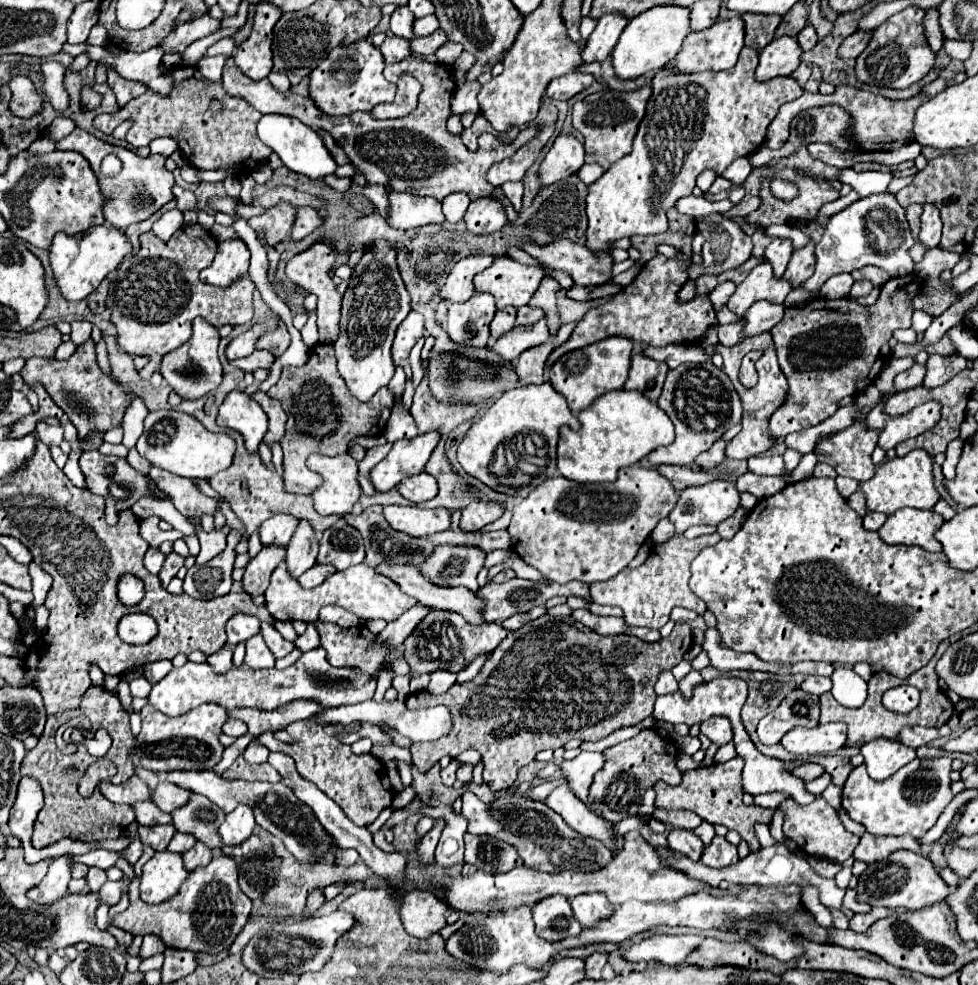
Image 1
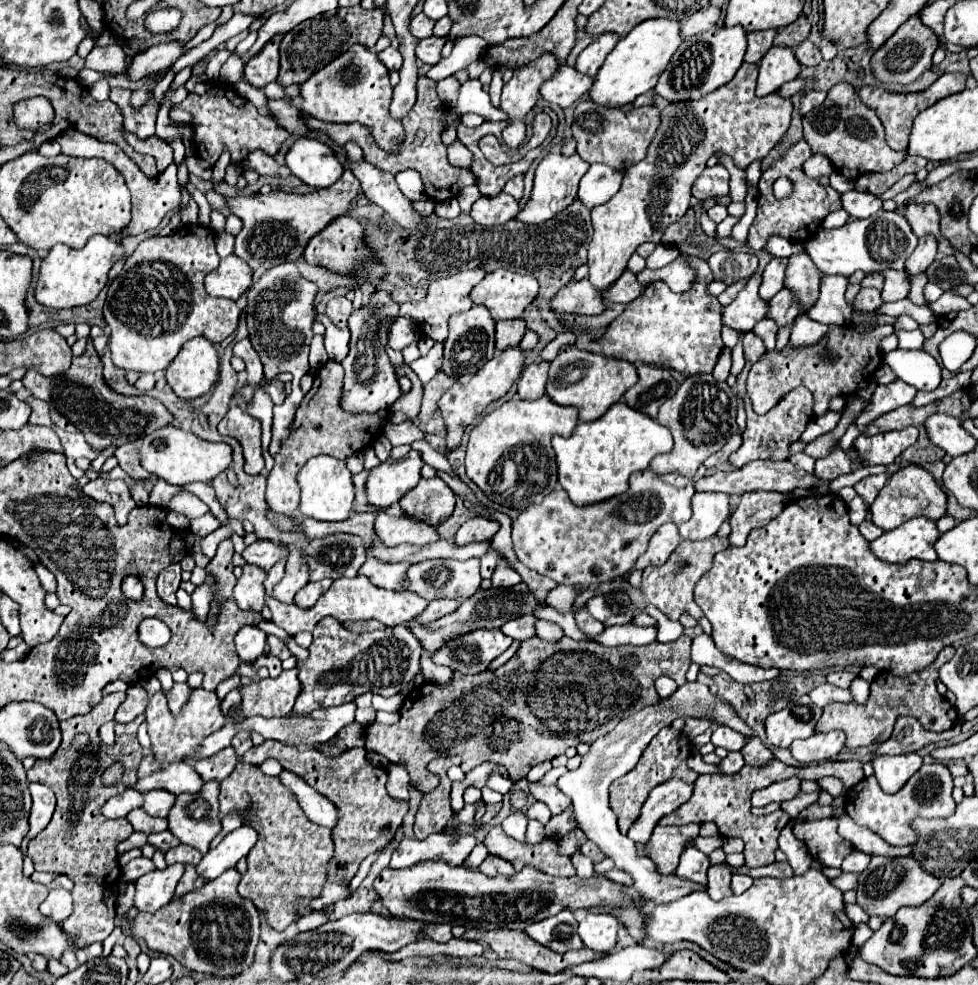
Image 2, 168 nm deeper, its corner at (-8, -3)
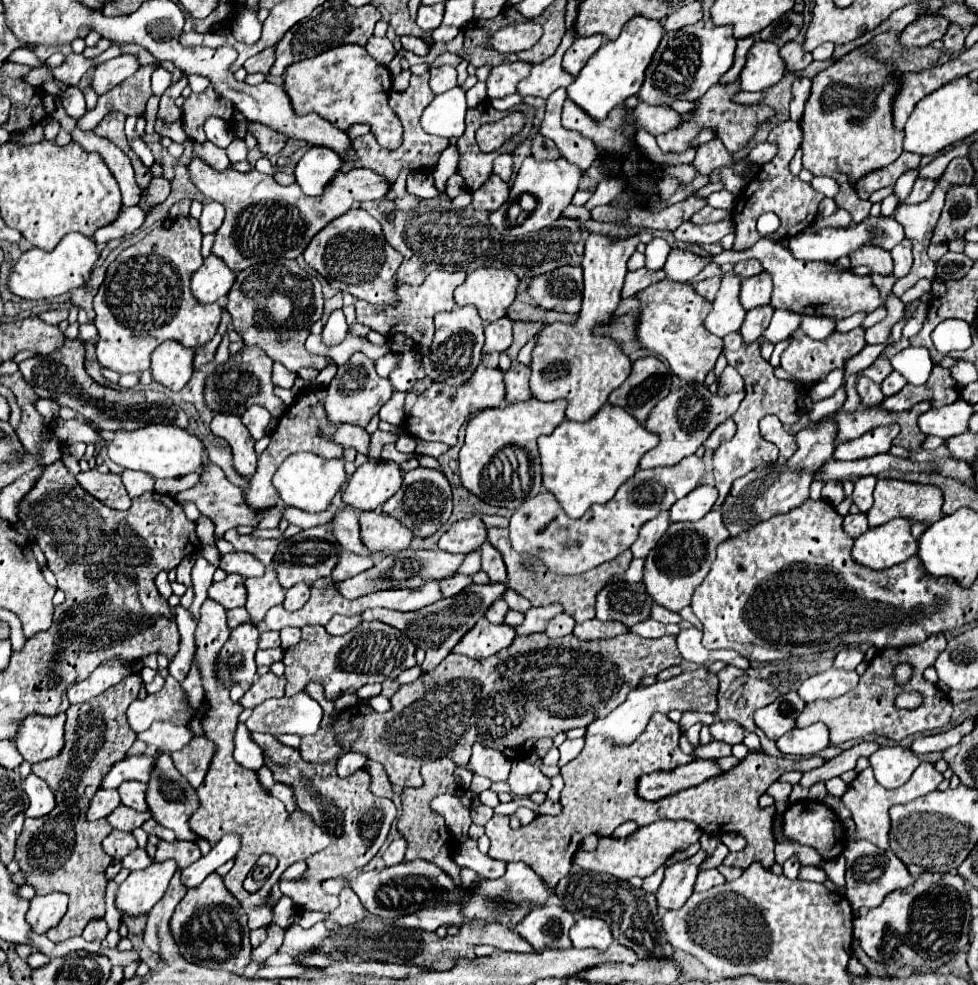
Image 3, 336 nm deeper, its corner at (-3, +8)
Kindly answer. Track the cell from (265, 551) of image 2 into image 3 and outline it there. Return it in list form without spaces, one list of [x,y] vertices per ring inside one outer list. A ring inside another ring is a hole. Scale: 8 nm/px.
[[[239,550],[225,554],[225,556],[221,558],[219,568],[223,568],[223,570],[229,572],[229,574],[231,574],[231,572],[239,572],[239,574],[245,576],[245,578],[263,576],[263,572],[265,572],[265,566],[263,566],[255,556],[251,556],[249,552],[239,552]]]

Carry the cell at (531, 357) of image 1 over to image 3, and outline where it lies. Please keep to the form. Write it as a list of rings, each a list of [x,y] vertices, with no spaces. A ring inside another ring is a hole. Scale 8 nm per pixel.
[[[517,364],[505,372],[505,386],[507,386],[507,402],[521,402],[531,398],[531,388],[529,388],[529,374],[531,366]]]

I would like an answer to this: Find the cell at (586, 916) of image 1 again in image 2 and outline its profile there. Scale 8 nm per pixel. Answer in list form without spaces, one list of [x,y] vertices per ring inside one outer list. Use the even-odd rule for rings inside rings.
[[[588,911],[586,919],[578,927],[578,935],[584,947],[598,953],[608,953],[616,947],[618,927],[620,925],[612,915],[606,915],[600,911]]]

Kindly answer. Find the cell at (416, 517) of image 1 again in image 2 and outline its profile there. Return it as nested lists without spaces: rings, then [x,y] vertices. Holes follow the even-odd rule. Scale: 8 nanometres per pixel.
[[[384,511],[378,513],[374,531],[378,539],[386,547],[394,547],[400,543],[410,543],[410,545],[428,545],[432,541],[438,541],[438,533],[434,527],[428,527],[426,523],[416,523],[414,519],[408,517],[392,517]]]

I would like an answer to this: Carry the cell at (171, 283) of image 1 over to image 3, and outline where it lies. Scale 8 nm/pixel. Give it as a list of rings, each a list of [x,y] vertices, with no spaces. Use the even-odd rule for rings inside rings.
[[[191,216],[177,218],[169,228],[153,228],[143,240],[125,248],[107,268],[105,282],[101,284],[95,296],[95,326],[99,330],[97,338],[97,360],[101,366],[111,368],[119,374],[125,372],[143,372],[151,364],[151,354],[165,340],[177,340],[183,346],[197,348],[207,344],[215,334],[221,322],[223,308],[215,304],[199,304],[195,296],[191,296],[191,274],[203,264],[201,256],[201,240],[203,234],[199,230],[199,222]]]

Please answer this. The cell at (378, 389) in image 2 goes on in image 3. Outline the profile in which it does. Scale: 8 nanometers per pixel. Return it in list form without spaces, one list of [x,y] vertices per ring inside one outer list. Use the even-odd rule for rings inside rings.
[[[355,352],[349,362],[341,364],[337,368],[337,376],[327,386],[327,398],[325,398],[325,410],[327,418],[331,422],[347,422],[357,426],[367,426],[369,420],[379,412],[379,408],[391,398],[393,384],[389,378],[381,378],[375,370],[375,362],[369,360],[363,352]]]

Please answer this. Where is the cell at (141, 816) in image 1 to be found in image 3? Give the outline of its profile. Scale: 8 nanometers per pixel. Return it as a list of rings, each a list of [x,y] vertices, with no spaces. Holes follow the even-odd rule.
[[[117,806],[109,816],[109,824],[117,830],[123,830],[123,832],[133,832],[135,828],[139,828],[145,820],[151,818],[151,812],[135,812],[131,808],[123,808],[123,806]]]

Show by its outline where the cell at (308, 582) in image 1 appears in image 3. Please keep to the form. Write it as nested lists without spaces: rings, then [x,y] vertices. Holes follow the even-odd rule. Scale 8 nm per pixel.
[[[295,584],[285,592],[285,600],[283,606],[287,610],[297,610],[301,608],[305,602],[309,600],[309,586],[307,584]]]

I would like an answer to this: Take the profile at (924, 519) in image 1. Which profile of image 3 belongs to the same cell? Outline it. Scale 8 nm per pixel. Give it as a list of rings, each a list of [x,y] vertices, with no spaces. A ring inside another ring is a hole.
[[[895,518],[879,528],[869,528],[855,540],[853,560],[873,570],[891,568],[917,554],[917,540],[911,534],[913,520]]]

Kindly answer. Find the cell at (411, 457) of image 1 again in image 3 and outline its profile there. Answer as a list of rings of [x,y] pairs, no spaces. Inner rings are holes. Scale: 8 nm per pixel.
[[[367,460],[349,478],[343,492],[345,504],[359,510],[377,510],[403,484],[403,470],[397,462]]]

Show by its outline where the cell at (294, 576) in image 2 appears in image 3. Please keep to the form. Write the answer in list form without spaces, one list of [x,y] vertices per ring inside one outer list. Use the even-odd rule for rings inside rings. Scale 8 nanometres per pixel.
[[[267,570],[261,578],[247,578],[247,604],[245,608],[251,614],[251,622],[257,624],[265,618],[267,610],[283,602],[285,588],[275,580],[275,572]]]

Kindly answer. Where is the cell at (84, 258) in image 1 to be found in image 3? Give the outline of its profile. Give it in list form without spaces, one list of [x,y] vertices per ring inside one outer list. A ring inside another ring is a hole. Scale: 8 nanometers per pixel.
[[[71,232],[51,252],[41,250],[41,248],[31,248],[31,250],[23,252],[23,256],[11,268],[9,288],[13,294],[17,294],[19,298],[25,298],[25,300],[61,296],[69,290],[75,290],[75,288],[81,288],[83,284],[87,284],[97,258],[99,258],[99,252],[97,252],[95,240],[91,240],[89,236],[83,236],[79,232]]]

